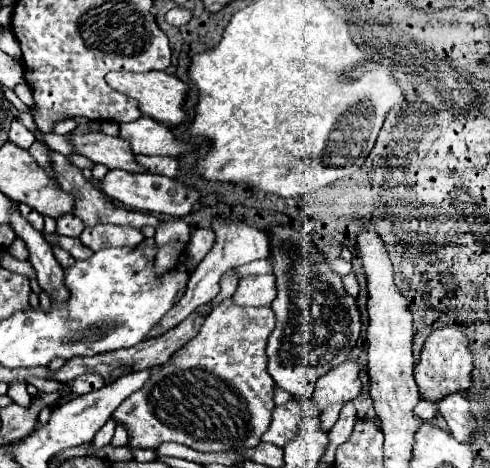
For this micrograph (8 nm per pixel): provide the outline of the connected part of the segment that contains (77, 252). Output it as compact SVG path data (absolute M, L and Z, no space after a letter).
M45 234L45 238L51 244L59 244L63 250L67 250L75 260L83 260L89 258L93 254L91 248L87 248L85 244L81 244L79 238L67 238L67 236L57 236L57 234Z

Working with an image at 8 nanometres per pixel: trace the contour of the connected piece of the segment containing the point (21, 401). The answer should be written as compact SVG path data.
M14 381L8 388L7 395L20 406L29 406L31 396L27 393L25 381Z

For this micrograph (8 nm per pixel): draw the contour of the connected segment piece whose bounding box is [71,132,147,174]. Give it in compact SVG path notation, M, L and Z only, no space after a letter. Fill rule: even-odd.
M89 132L89 134L71 134L75 152L81 156L87 156L95 164L103 164L109 170L125 170L125 172L135 172L143 174L147 168L143 168L137 160L135 154L131 152L131 146L127 140L121 136L107 136L103 132Z

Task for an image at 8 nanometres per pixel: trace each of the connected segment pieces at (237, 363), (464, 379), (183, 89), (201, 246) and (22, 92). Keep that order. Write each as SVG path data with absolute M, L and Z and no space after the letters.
M231 298L223 300L203 322L195 340L189 340L177 350L169 362L151 368L151 380L139 392L127 396L113 420L123 424L129 434L131 448L157 450L163 442L177 442L199 452L235 452L241 448L255 448L261 442L261 434L271 424L273 390L275 384L267 374L265 344L275 328L275 314L271 308L245 308L235 306Z
M443 326L433 330L423 344L419 364L415 366L415 380L419 384L421 398L427 402L439 402L447 394L467 392L473 386L473 368L469 338L457 326Z
M109 72L107 74L107 84L117 90L123 92L131 98L135 98L139 102L139 108L143 110L143 116L155 118L157 122L169 124L169 126L177 126L181 122L187 120L187 112L183 110L189 86L185 82L181 82L177 76L171 76L167 72Z
M197 228L191 236L191 246L189 252L193 256L193 262L199 264L201 258L211 250L211 242L213 242L213 234L211 228Z
M26 82L18 84L13 90L18 98L28 107L33 104L31 88L29 88L29 85Z

